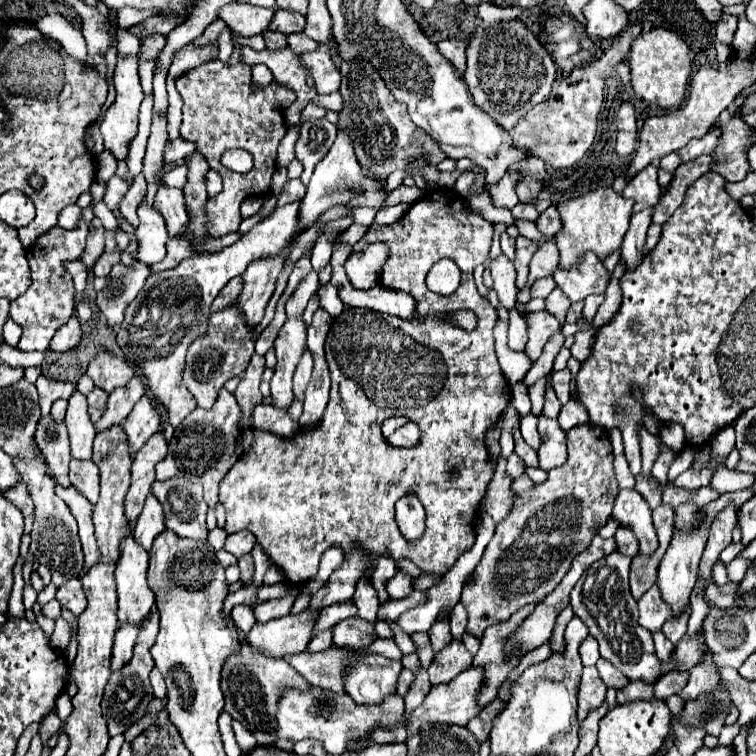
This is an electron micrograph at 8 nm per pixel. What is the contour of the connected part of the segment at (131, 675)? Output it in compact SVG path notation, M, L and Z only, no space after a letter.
M153 608L153 612L149 614L149 620L145 622L145 626L143 626L143 630L141 630L141 634L137 638L133 658L129 660L129 664L125 664L125 668L113 672L107 686L105 686L101 708L103 708L103 716L107 720L109 736L123 734L125 728L129 728L131 724L141 720L141 716L145 716L145 708L149 706L149 700L153 700L153 688L149 684L149 672L151 672L155 662L153 662L153 658L149 654L149 648L155 644L157 632L159 632L159 614Z

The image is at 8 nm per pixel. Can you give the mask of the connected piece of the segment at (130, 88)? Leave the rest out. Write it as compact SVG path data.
M137 56L117 60L113 82L115 82L115 88L117 88L117 98L111 104L111 108L105 112L105 118L101 122L101 134L103 134L103 140L105 140L105 148L111 150L117 160L123 160L127 156L127 144L137 134L137 114L139 114L139 106L141 106L141 100L143 100L143 90L141 90L139 76L137 76Z

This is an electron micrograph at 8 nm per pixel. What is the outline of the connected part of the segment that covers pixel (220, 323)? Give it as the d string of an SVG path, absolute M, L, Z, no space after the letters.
M229 304L229 308L223 308L221 312L213 312L207 324L207 332L199 336L187 352L187 366L183 382L189 388L189 392L195 396L197 404L201 408L211 408L217 400L217 392L221 386L233 378L241 376L245 372L251 356L255 352L255 328L249 328L245 324L245 318L241 316L241 310L237 304Z

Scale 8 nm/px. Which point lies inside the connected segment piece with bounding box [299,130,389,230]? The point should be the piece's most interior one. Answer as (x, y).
(332, 183)

